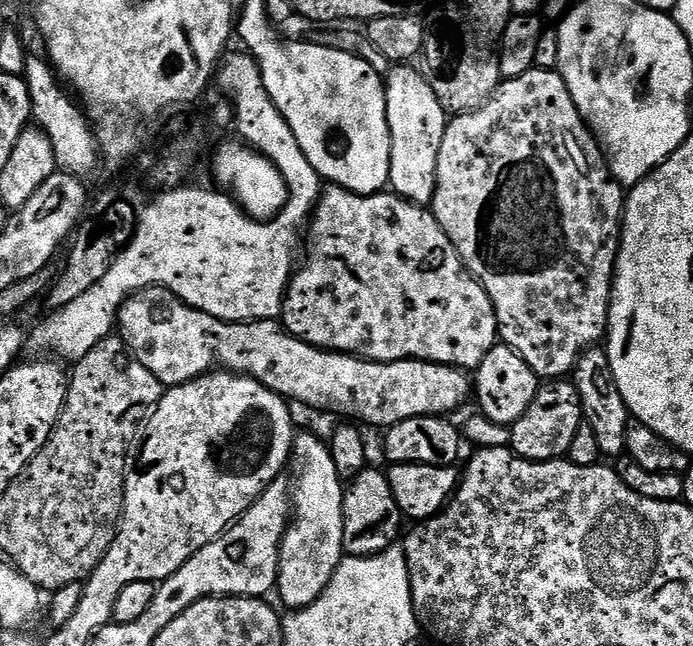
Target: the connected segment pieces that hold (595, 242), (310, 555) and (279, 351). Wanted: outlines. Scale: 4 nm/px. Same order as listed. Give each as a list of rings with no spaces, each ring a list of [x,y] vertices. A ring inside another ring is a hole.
[[[534,66],[528,72],[500,83],[496,87],[496,93],[480,108],[453,115],[448,121],[442,134],[442,150],[438,150],[438,174],[430,210],[436,215],[436,221],[442,226],[442,230],[446,230],[454,250],[458,250],[464,267],[486,290],[494,306],[499,339],[517,352],[541,381],[567,377],[575,369],[581,353],[597,347],[605,339],[612,301],[612,279],[620,253],[620,228],[624,225],[625,199],[624,185],[619,184],[608,169],[604,153],[601,152],[596,137],[580,117],[578,106],[574,106],[574,98],[570,98],[570,90],[559,71]]]
[[[304,432],[299,435],[297,435],[295,437],[295,439],[293,439],[292,442],[292,455],[290,457],[290,464],[291,467],[296,467],[296,484],[295,484],[295,480],[294,480],[294,487],[291,489],[290,492],[290,523],[288,528],[285,530],[284,532],[284,536],[283,538],[281,538],[280,540],[280,565],[278,566],[278,574],[276,575],[276,587],[274,589],[275,595],[280,595],[280,600],[282,603],[285,604],[285,609],[288,610],[295,610],[298,608],[305,608],[306,606],[310,606],[310,602],[314,602],[316,599],[318,599],[318,597],[320,597],[320,595],[322,594],[322,590],[326,590],[326,586],[328,585],[328,583],[330,582],[330,578],[334,578],[334,570],[338,570],[338,566],[340,565],[340,561],[344,559],[346,553],[344,551],[344,489],[346,487],[345,481],[340,479],[340,475],[338,474],[338,470],[336,469],[336,467],[334,466],[334,458],[332,457],[332,449],[331,447],[329,447],[329,445],[327,443],[324,444],[322,441],[319,440],[318,437],[315,436],[314,433],[312,432]]]
[[[143,288],[120,305],[118,335],[136,360],[142,362],[142,366],[146,366],[146,370],[150,370],[154,378],[158,378],[165,386],[197,380],[205,372],[211,372],[219,366],[226,372],[254,377],[293,405],[305,404],[316,412],[333,412],[336,416],[344,416],[340,418],[351,418],[361,425],[373,424],[379,430],[390,429],[398,422],[419,416],[452,414],[448,412],[470,400],[474,392],[469,373],[452,368],[449,364],[431,364],[425,360],[399,360],[383,364],[377,360],[361,360],[359,356],[345,356],[342,352],[326,352],[292,336],[276,320],[219,320],[190,307],[165,288]]]

